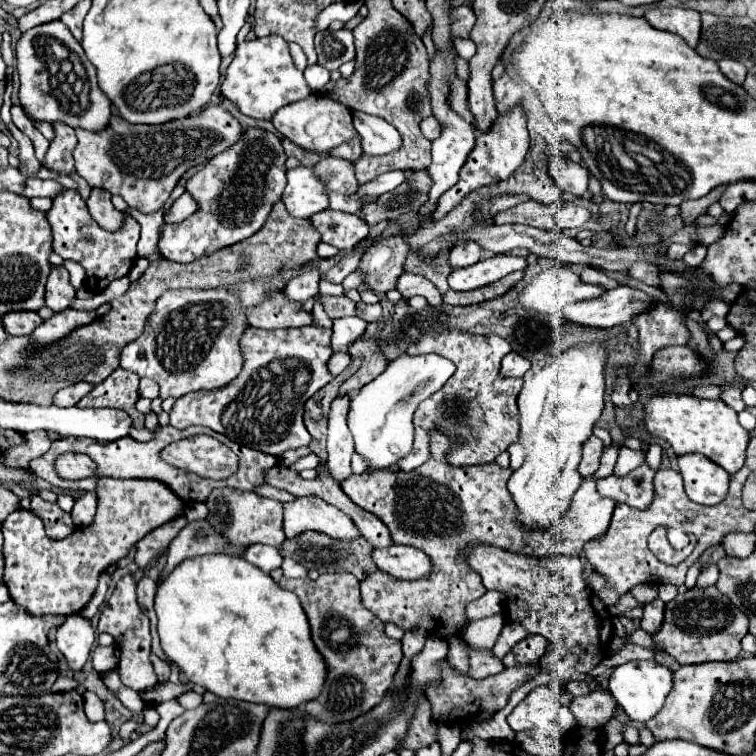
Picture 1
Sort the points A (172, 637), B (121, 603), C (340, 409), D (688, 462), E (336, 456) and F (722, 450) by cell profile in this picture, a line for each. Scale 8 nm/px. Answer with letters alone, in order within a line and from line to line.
A
B
C E
D
F

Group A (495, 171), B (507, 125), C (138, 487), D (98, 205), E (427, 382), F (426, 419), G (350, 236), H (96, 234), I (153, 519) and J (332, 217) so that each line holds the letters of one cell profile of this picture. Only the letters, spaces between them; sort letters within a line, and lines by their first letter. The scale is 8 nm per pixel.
A B
C I
D
E
F
G J
H

